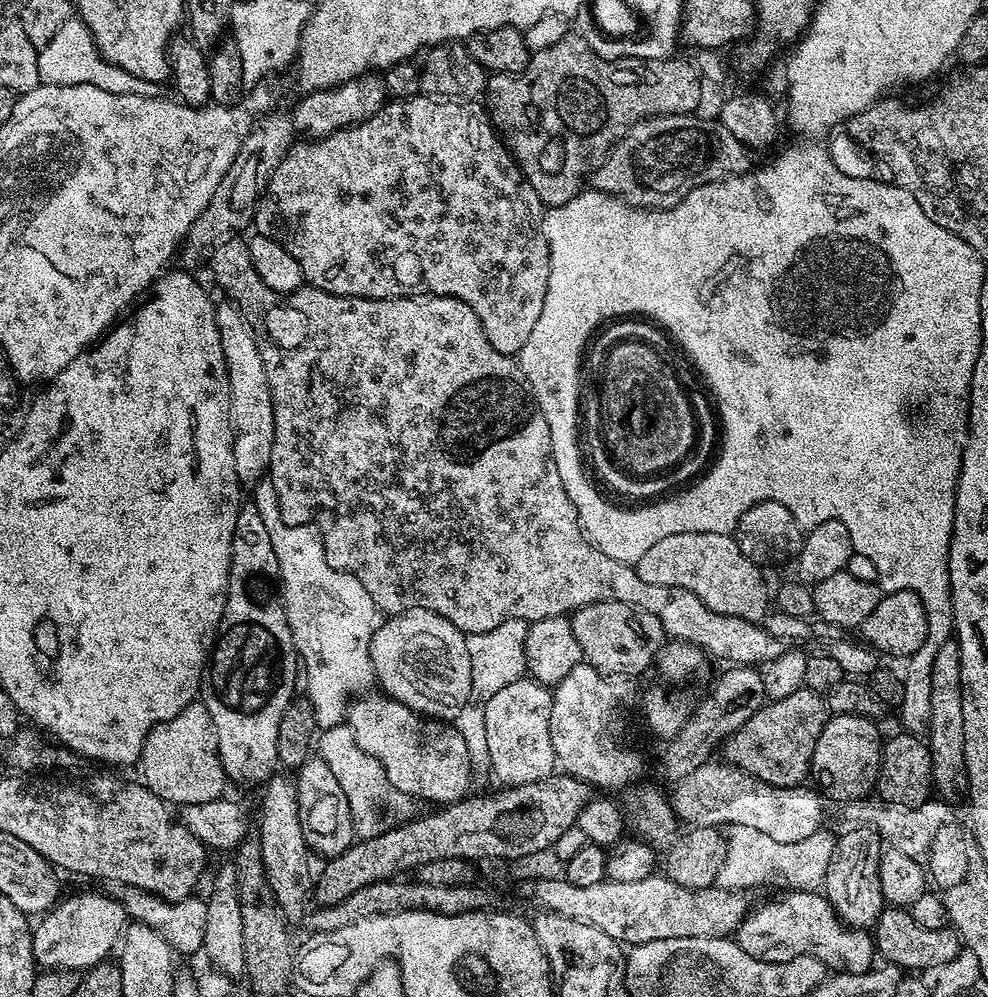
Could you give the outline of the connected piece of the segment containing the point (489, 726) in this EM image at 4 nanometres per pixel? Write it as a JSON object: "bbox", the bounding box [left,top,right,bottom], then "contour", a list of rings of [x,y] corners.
{"bbox":[484,678,557,785],"contour":[[[521,678],[510,682],[510,686],[502,686],[502,690],[484,704],[490,772],[501,780],[501,785],[538,782],[557,771],[556,751],[550,742],[551,705],[551,691],[531,678]]]}

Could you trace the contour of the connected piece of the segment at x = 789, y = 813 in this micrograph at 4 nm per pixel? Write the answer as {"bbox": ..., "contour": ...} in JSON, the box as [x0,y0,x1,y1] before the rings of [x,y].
{"bbox":[670,763,825,843],"contour":[[[716,763],[698,766],[686,774],[686,778],[679,780],[673,787],[676,789],[670,792],[672,809],[683,823],[685,820],[685,825],[710,828],[741,824],[760,830],[782,843],[799,842],[822,828],[825,801],[815,791],[812,793],[808,786],[770,786],[734,764]]]}

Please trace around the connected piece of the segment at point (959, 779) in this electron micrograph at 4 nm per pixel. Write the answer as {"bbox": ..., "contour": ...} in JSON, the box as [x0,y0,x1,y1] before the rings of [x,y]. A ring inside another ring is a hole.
{"bbox":[926,639,968,798],"contour":[[[955,639],[940,647],[932,667],[930,690],[930,722],[926,743],[932,759],[932,783],[941,797],[952,798],[968,786],[966,770],[966,722],[962,722],[962,682],[960,681],[960,648]],[[941,792],[941,793],[940,793]]]}

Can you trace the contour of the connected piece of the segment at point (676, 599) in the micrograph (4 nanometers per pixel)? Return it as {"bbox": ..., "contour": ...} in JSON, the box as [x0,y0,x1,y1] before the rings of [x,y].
{"bbox":[212,239,786,666],"contour":[[[225,239],[212,249],[212,276],[216,279],[217,286],[228,295],[225,297],[239,308],[259,340],[262,362],[266,366],[266,382],[270,382],[274,406],[274,450],[270,450],[270,466],[266,476],[272,481],[274,494],[278,494],[278,510],[282,514],[282,522],[313,525],[324,542],[326,562],[330,562],[330,566],[334,566],[339,572],[348,572],[358,578],[358,582],[366,586],[366,594],[374,598],[381,613],[395,614],[414,610],[416,600],[412,598],[412,594],[416,590],[412,590],[412,578],[420,578],[422,574],[422,578],[426,580],[422,584],[430,586],[424,590],[424,594],[436,594],[434,602],[438,615],[444,616],[446,622],[450,622],[459,632],[468,636],[494,630],[494,626],[502,626],[502,622],[507,620],[531,622],[542,618],[568,616],[582,606],[613,600],[626,602],[626,606],[631,608],[646,610],[646,614],[654,614],[658,622],[662,622],[669,637],[697,644],[709,657],[717,656],[720,660],[728,660],[724,662],[732,666],[763,666],[778,659],[786,651],[786,641],[774,638],[774,634],[764,629],[763,623],[718,614],[710,610],[710,606],[706,606],[706,602],[702,602],[698,594],[690,594],[690,590],[684,590],[682,586],[658,586],[658,582],[642,582],[633,565],[609,558],[590,543],[585,537],[584,529],[580,527],[574,502],[570,502],[570,494],[566,494],[566,486],[562,486],[558,466],[554,466],[550,446],[554,432],[550,426],[546,426],[546,418],[532,396],[532,387],[526,382],[519,363],[513,357],[490,346],[478,314],[474,314],[474,310],[470,310],[466,302],[453,296],[431,294],[371,300],[365,296],[330,294],[311,286],[301,286],[297,292],[281,295],[270,290],[270,286],[266,286],[266,282],[258,278],[258,270],[254,270],[247,243],[243,239],[236,239]]]}

